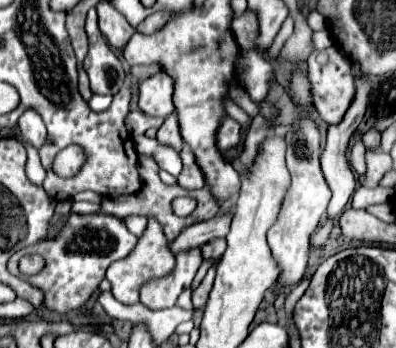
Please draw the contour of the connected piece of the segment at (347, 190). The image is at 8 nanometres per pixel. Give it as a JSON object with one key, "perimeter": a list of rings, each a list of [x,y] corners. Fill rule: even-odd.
{"perimeter":[[[357,79],[357,95],[355,95],[355,101],[351,103],[351,107],[347,109],[343,121],[339,125],[333,125],[329,127],[329,133],[327,133],[327,143],[325,143],[325,149],[321,153],[321,169],[323,169],[323,175],[325,175],[325,181],[331,189],[331,201],[327,205],[327,219],[335,219],[337,215],[341,215],[345,203],[349,201],[349,197],[353,195],[355,191],[355,175],[347,163],[347,145],[349,145],[349,139],[351,135],[355,133],[357,125],[361,123],[363,115],[365,115],[365,109],[367,109],[367,93],[371,91],[371,83],[367,79]]]}

